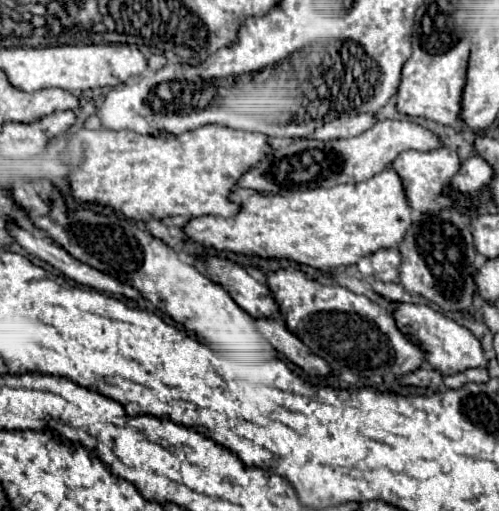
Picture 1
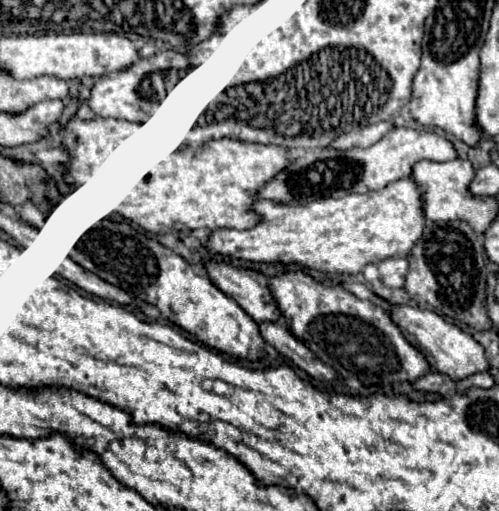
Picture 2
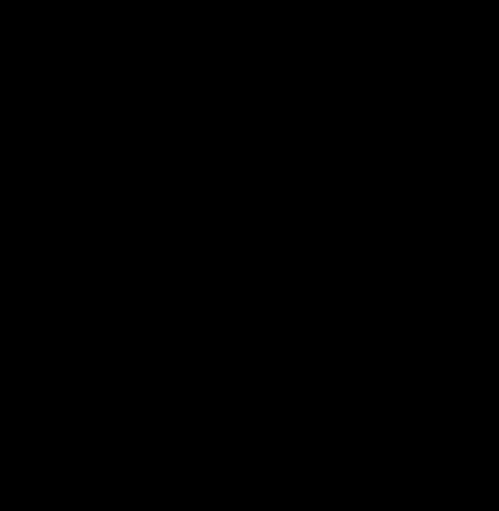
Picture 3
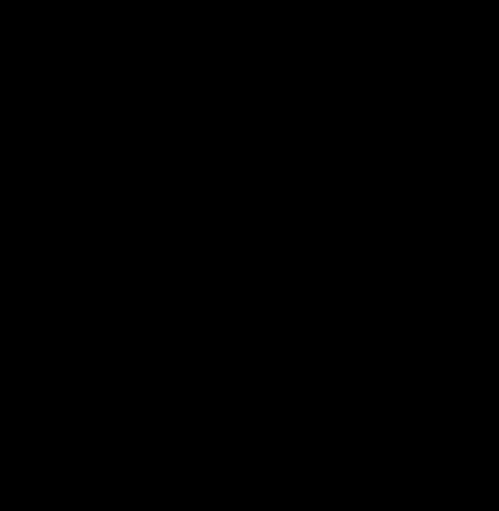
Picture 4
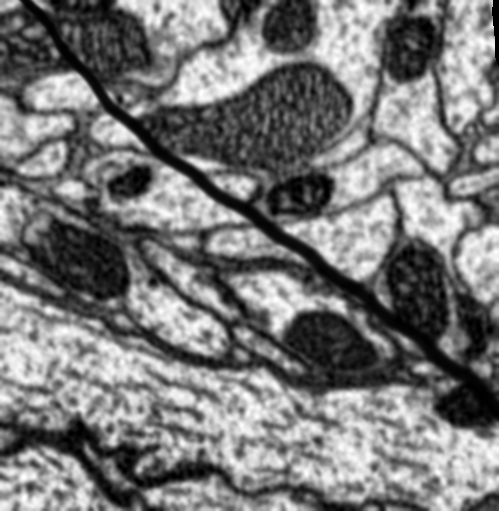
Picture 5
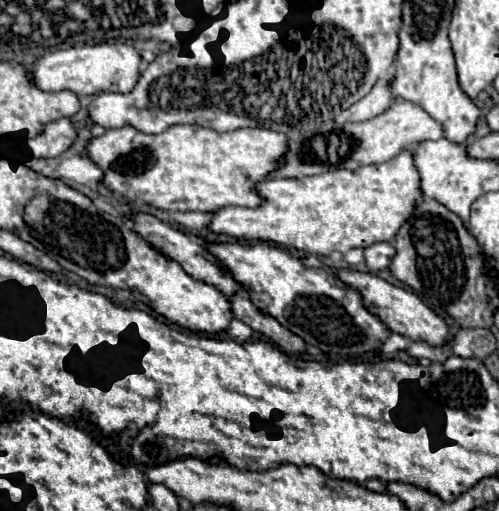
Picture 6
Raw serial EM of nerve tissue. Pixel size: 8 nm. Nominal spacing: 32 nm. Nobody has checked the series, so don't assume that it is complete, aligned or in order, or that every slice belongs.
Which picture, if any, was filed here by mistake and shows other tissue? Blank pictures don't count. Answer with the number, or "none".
none

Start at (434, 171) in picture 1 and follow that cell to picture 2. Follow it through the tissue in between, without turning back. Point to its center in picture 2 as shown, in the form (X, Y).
(446, 186)

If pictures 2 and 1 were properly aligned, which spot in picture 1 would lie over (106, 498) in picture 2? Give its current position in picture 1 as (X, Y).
(97, 490)

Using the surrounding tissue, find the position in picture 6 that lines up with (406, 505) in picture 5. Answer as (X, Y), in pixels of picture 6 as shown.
(406, 485)

